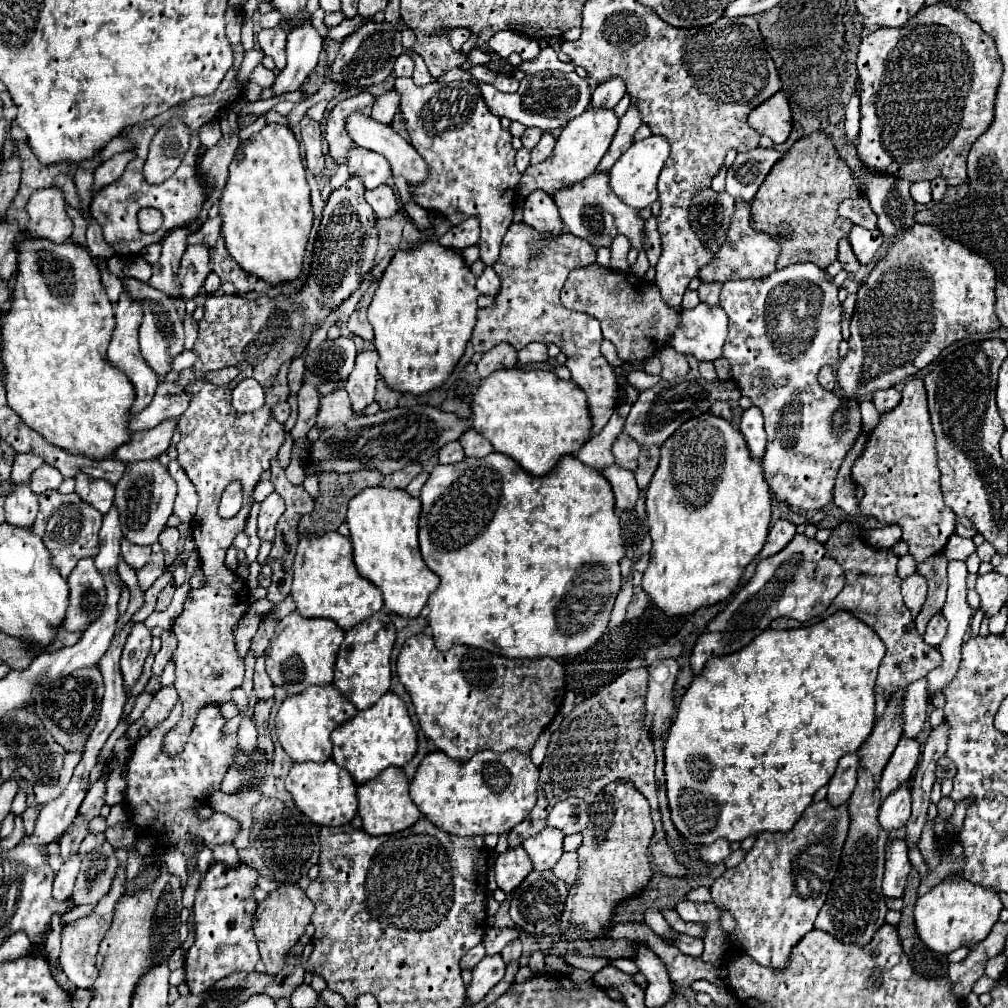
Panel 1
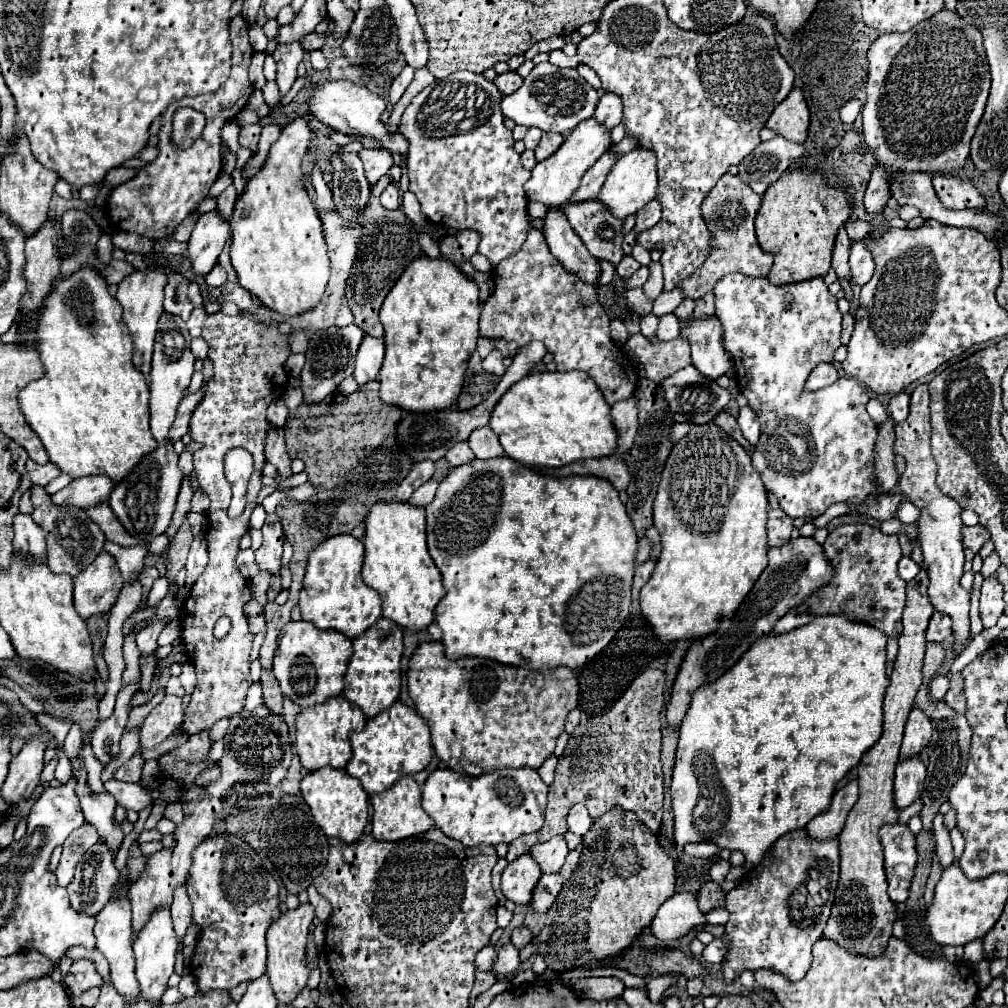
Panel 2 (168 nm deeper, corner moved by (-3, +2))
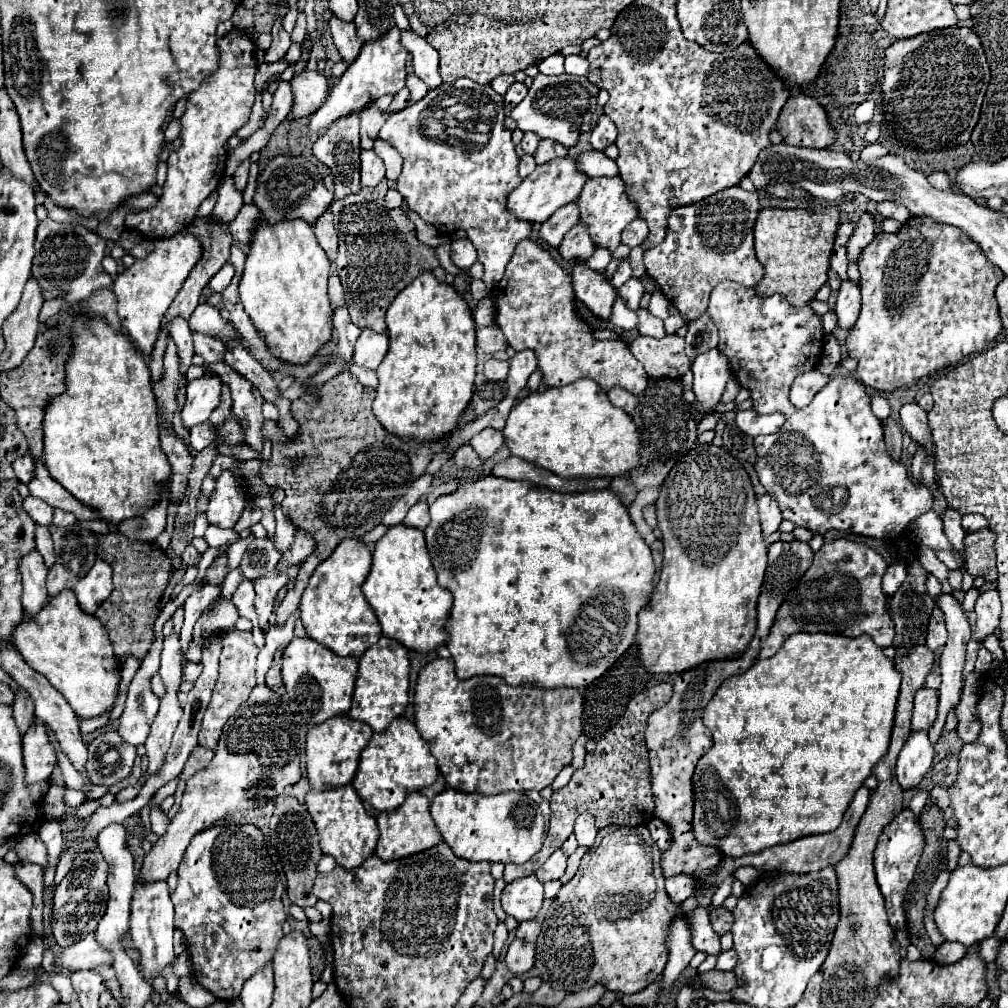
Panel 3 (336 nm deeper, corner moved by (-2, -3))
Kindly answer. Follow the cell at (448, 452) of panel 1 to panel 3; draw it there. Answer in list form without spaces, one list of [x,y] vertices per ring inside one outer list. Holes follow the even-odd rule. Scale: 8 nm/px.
[[[462,445],[456,453],[454,453],[454,463],[458,465],[458,467],[462,467],[462,469],[466,469],[466,471],[474,471],[474,469],[478,469],[480,465],[482,465],[482,461],[480,461],[480,457],[478,457],[478,453],[472,449],[472,445]]]

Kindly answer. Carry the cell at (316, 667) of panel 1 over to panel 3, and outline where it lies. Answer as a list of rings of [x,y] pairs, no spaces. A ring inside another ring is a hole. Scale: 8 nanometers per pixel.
[[[294,637],[282,657],[282,677],[290,699],[288,703],[296,719],[310,729],[312,725],[320,725],[330,717],[348,715],[356,683],[356,669],[356,657],[340,657],[310,637]]]

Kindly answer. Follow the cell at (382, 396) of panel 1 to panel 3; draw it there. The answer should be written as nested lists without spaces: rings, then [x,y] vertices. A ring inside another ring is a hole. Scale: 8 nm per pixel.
[[[342,371],[338,377],[330,379],[318,389],[318,397],[302,395],[300,399],[292,403],[292,415],[300,423],[300,433],[292,441],[284,437],[282,429],[276,423],[264,421],[264,435],[272,439],[274,449],[272,449],[270,461],[262,461],[258,475],[264,479],[266,485],[278,485],[280,489],[286,491],[286,499],[282,501],[282,509],[286,517],[296,527],[308,531],[318,543],[316,551],[304,563],[300,563],[294,589],[288,591],[284,601],[278,605],[276,623],[284,623],[298,609],[300,597],[308,585],[310,575],[324,559],[332,555],[336,545],[348,537],[362,539],[364,533],[372,531],[382,521],[382,515],[406,493],[408,485],[412,485],[416,477],[424,475],[426,465],[434,457],[434,451],[430,445],[420,445],[412,439],[400,441],[378,423],[378,419],[372,413],[374,395],[376,395],[374,389],[364,387],[358,381],[354,381],[350,371]]]

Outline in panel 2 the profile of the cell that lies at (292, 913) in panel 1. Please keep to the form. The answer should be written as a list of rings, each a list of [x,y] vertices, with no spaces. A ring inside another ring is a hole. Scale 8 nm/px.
[[[307,902],[307,904],[299,904],[295,910],[283,912],[269,926],[269,932],[267,932],[267,952],[269,952],[269,958],[267,958],[265,976],[269,976],[271,988],[273,988],[277,1000],[281,1004],[291,1004],[293,998],[307,984],[309,968],[305,966],[305,944],[307,944],[307,936],[309,936],[309,928],[313,924],[313,918],[315,918],[315,908]]]

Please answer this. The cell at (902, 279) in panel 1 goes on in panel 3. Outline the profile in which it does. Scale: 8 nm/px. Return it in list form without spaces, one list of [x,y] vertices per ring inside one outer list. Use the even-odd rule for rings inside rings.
[[[910,217],[898,233],[878,233],[874,237],[874,241],[862,251],[860,257],[860,293],[862,293],[862,307],[860,307],[860,317],[856,321],[856,325],[850,329],[850,335],[846,337],[846,349],[850,357],[858,359],[858,369],[856,369],[856,377],[860,379],[862,385],[876,389],[876,391],[894,391],[898,387],[910,387],[914,383],[918,383],[922,377],[928,377],[932,373],[936,373],[938,369],[944,369],[948,365],[954,365],[958,361],[962,361],[964,357],[982,351],[984,347],[992,345],[996,341],[996,337],[1000,335],[1000,315],[998,315],[998,303],[994,297],[994,291],[998,287],[998,283],[1004,279],[1004,273],[1000,273],[1000,269],[996,269],[996,265],[992,265],[988,261],[988,257],[984,257],[984,251],[980,249],[980,245],[976,245],[976,241],[972,241],[966,233],[960,233],[960,229],[952,227],[952,225],[944,225],[944,223],[936,223],[930,217]]]

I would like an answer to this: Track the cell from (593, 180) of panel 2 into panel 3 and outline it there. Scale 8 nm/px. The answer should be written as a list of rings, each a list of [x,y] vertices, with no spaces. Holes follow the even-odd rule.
[[[576,203],[572,205],[564,205],[556,215],[550,217],[550,221],[544,221],[538,237],[542,243],[546,243],[546,247],[558,247],[564,239],[564,235],[578,223],[578,207]]]

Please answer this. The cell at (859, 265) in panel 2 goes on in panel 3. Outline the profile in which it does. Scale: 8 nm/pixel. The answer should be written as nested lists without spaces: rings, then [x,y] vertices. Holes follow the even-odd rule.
[[[852,281],[842,283],[836,305],[834,305],[834,313],[836,313],[836,327],[852,329],[860,313],[860,287],[858,285],[854,285]]]

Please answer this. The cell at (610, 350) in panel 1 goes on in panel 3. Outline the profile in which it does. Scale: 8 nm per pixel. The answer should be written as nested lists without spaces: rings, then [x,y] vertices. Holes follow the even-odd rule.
[[[640,335],[630,343],[630,351],[652,379],[680,379],[692,367],[692,359],[686,357],[684,339],[680,335],[666,335],[662,339]]]

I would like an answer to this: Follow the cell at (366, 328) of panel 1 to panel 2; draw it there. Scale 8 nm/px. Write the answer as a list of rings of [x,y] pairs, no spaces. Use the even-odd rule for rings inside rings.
[[[383,176],[373,188],[371,188],[371,202],[367,204],[367,210],[359,216],[361,224],[361,240],[359,240],[359,260],[353,268],[353,274],[349,278],[347,286],[347,306],[351,308],[355,316],[355,324],[363,328],[369,336],[383,336],[383,326],[377,318],[381,302],[385,300],[387,292],[395,284],[395,280],[401,276],[405,266],[421,254],[421,248],[417,244],[417,228],[415,224],[405,216],[405,212],[399,210],[385,210],[379,204],[379,194],[385,190],[385,186],[391,182],[389,176]]]

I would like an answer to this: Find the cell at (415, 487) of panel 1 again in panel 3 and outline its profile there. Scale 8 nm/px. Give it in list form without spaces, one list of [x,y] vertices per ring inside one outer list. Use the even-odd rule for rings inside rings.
[[[418,501],[410,511],[408,511],[408,515],[406,515],[406,519],[404,519],[404,525],[408,525],[408,527],[416,527],[416,529],[426,529],[426,525],[428,525],[428,521],[430,521],[430,515],[428,515],[428,503],[426,501]]]

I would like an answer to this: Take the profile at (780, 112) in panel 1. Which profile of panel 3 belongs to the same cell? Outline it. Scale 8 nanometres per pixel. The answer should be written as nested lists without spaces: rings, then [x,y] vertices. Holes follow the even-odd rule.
[[[792,95],[776,123],[784,143],[794,147],[826,149],[836,141],[836,131],[828,121],[826,109],[812,97]]]

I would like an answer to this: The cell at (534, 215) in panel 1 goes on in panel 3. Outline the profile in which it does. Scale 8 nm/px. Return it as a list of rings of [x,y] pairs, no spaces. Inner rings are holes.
[[[570,263],[572,267],[572,287],[576,297],[600,319],[610,321],[612,305],[616,301],[616,291],[610,281],[598,271],[588,269],[584,263]]]

